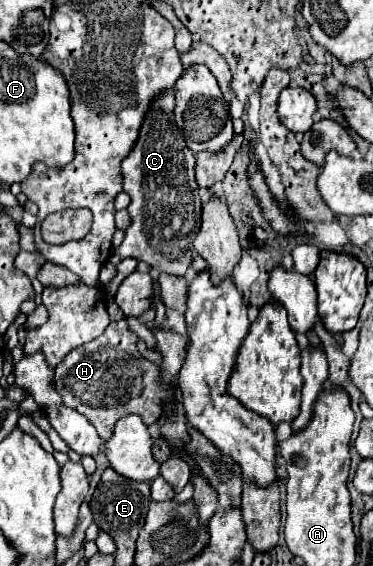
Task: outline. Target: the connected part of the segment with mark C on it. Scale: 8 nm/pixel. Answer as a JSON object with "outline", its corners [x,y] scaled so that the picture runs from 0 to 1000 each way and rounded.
{"outline":[[[466,155],[424,170],[391,198],[375,244],[327,286],[332,339],[354,350],[343,375],[354,385],[332,428],[306,438],[290,461],[316,468],[332,456],[386,459],[418,481],[493,488],[520,449],[520,417],[536,403],[542,353],[520,318],[520,272],[499,261],[488,233],[466,216]]]}

